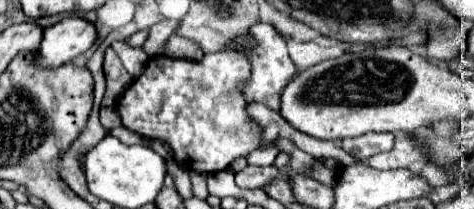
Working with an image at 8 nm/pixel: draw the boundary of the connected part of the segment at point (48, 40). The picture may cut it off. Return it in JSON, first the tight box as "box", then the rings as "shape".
{"box":[39,16,97,68],"shape":[[[67,16],[55,26],[45,30],[41,48],[39,48],[39,60],[43,68],[57,68],[65,62],[71,62],[73,58],[87,52],[97,40],[97,28],[93,22],[79,18],[79,16]]]}

